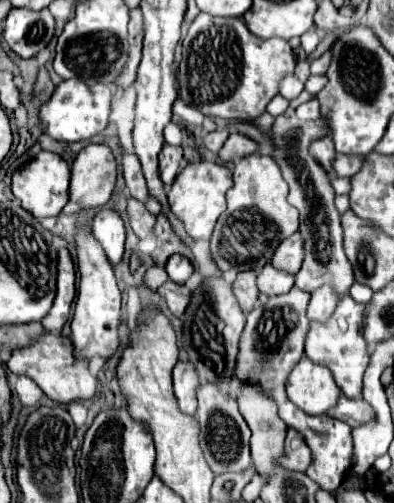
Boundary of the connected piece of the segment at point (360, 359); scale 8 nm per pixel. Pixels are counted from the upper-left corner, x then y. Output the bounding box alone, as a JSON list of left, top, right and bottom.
[306,294,370,398]

